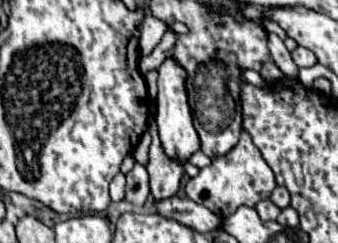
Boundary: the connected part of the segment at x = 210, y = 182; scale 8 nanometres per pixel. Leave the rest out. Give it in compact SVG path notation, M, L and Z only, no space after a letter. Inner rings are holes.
M241 131L239 143L225 155L215 159L209 167L203 167L197 177L189 179L185 185L185 195L193 199L199 205L205 205L209 211L213 211L217 217L229 217L237 207L247 205L255 207L259 201L269 199L271 191L275 189L275 177L265 159L261 157L261 151L253 145L249 139L249 133Z

